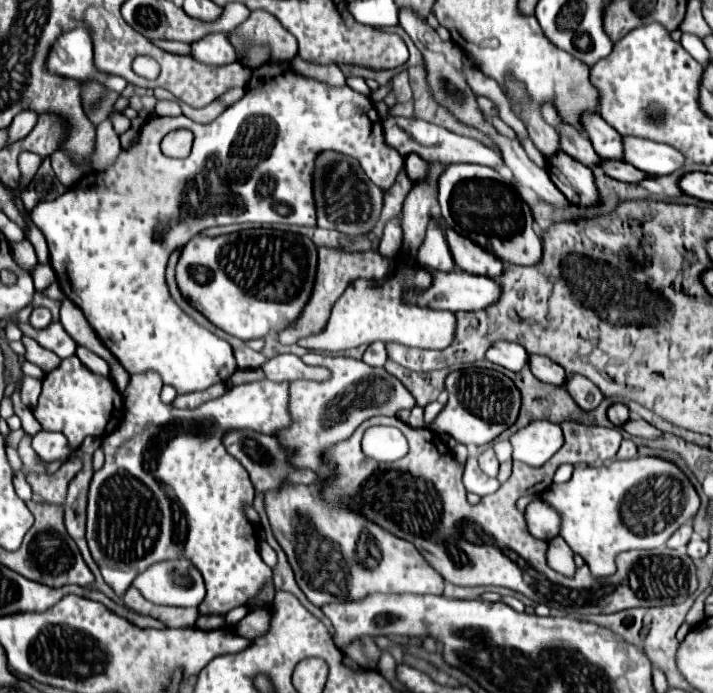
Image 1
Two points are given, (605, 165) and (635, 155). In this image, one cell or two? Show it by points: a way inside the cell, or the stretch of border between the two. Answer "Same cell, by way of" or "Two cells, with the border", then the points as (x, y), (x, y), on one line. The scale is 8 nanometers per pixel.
Two cells, with the border (623, 160), (625, 162), (628, 162), (631, 166), (637, 168), (637, 170), (645, 172), (645, 174), (648, 174), (649, 176)

